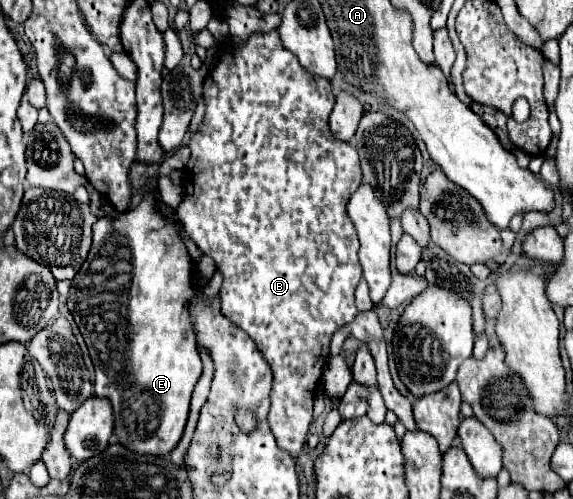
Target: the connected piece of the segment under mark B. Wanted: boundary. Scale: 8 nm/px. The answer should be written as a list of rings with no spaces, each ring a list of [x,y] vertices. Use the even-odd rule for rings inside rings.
[[[273,30],[269,34],[255,34],[251,36],[245,44],[237,48],[237,52],[231,50],[221,50],[219,52],[219,62],[217,66],[209,72],[205,78],[205,116],[203,122],[199,124],[197,132],[193,138],[187,142],[191,156],[189,162],[183,168],[183,202],[177,206],[177,216],[183,222],[185,234],[197,244],[197,248],[211,256],[215,260],[217,270],[223,274],[223,284],[219,290],[221,298],[221,314],[227,316],[233,324],[237,324],[243,332],[247,332],[257,348],[263,352],[265,360],[271,366],[273,372],[273,384],[271,384],[271,410],[269,410],[269,426],[271,432],[275,434],[277,444],[293,454],[295,458],[301,454],[305,440],[307,440],[307,430],[311,424],[311,412],[313,412],[313,396],[319,386],[323,366],[327,364],[329,358],[329,344],[331,336],[337,328],[347,324],[349,320],[355,318],[357,306],[355,306],[355,286],[361,280],[361,264],[357,258],[359,252],[359,240],[353,228],[353,222],[347,216],[347,202],[349,196],[359,188],[361,184],[361,166],[359,166],[359,154],[357,150],[347,144],[337,140],[329,132],[329,114],[333,110],[335,96],[331,92],[331,84],[325,78],[313,76],[305,72],[299,64],[299,60],[283,48],[279,34]]]

